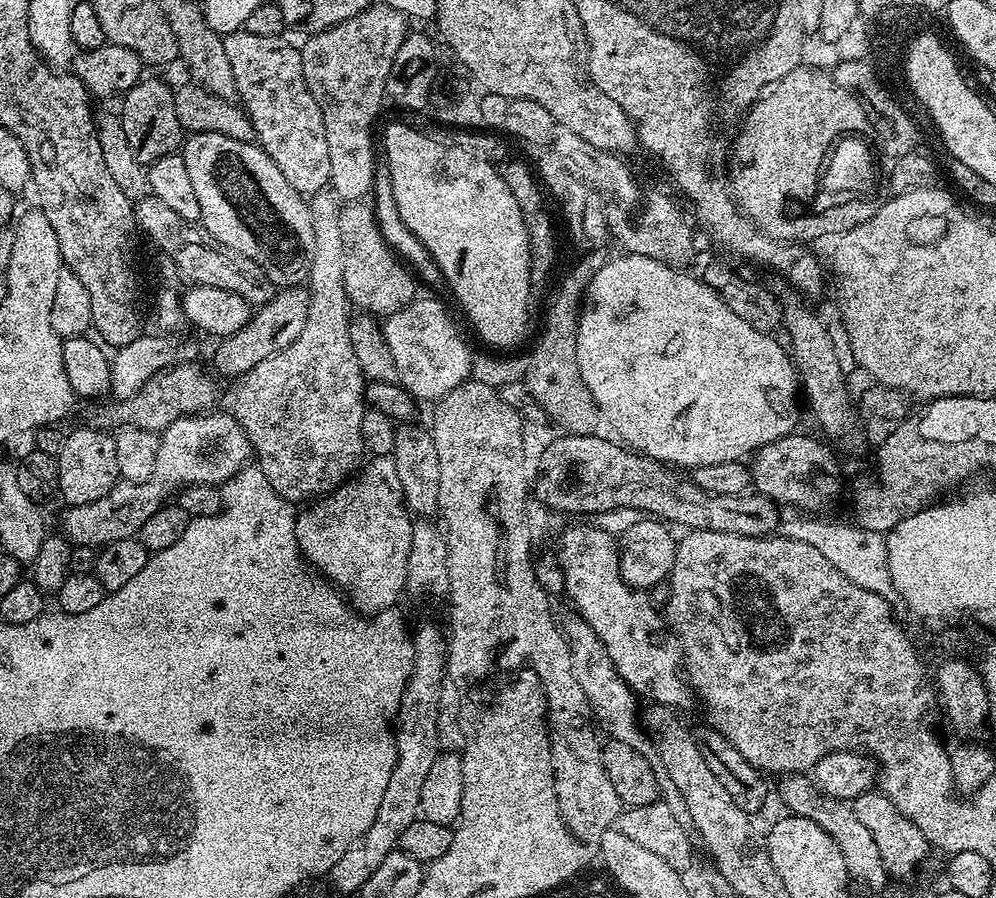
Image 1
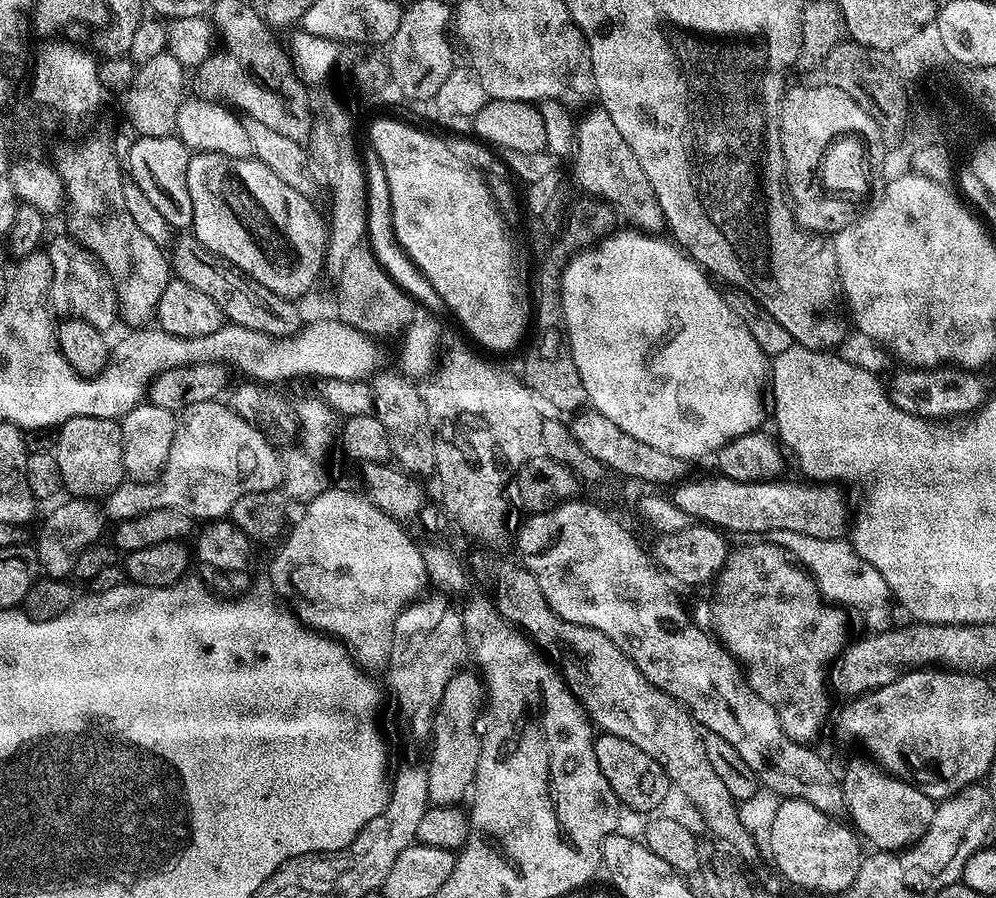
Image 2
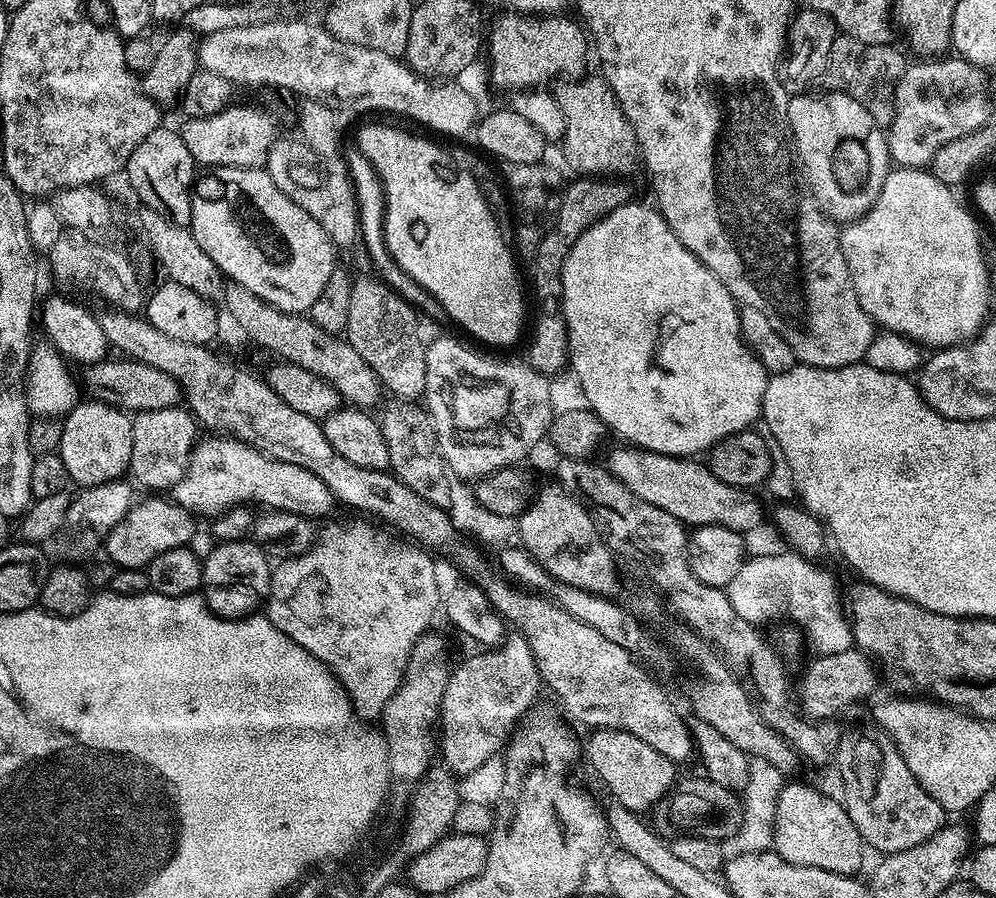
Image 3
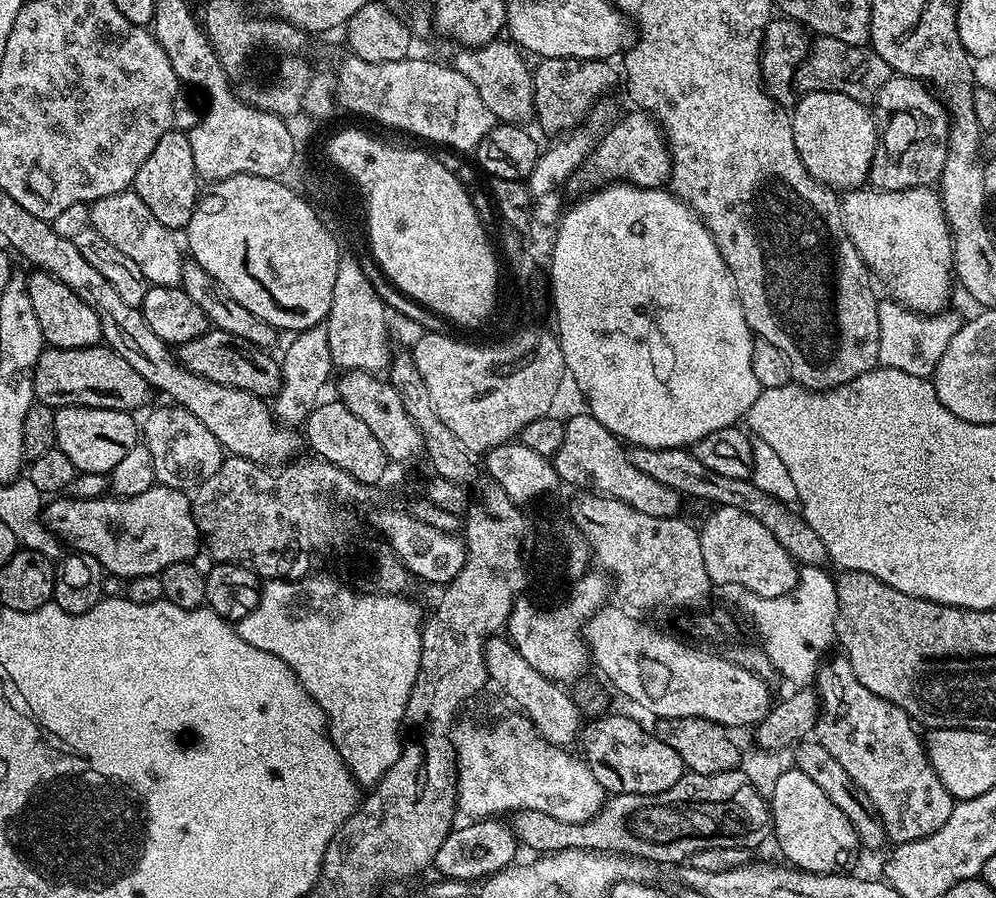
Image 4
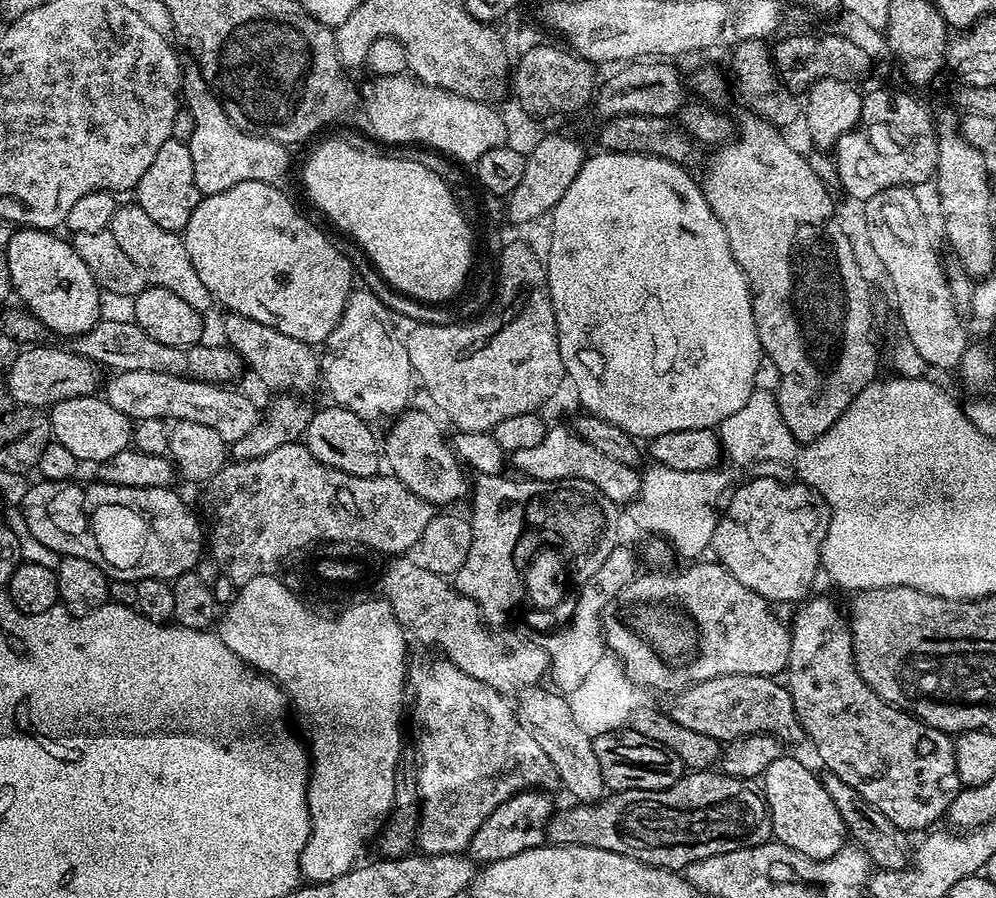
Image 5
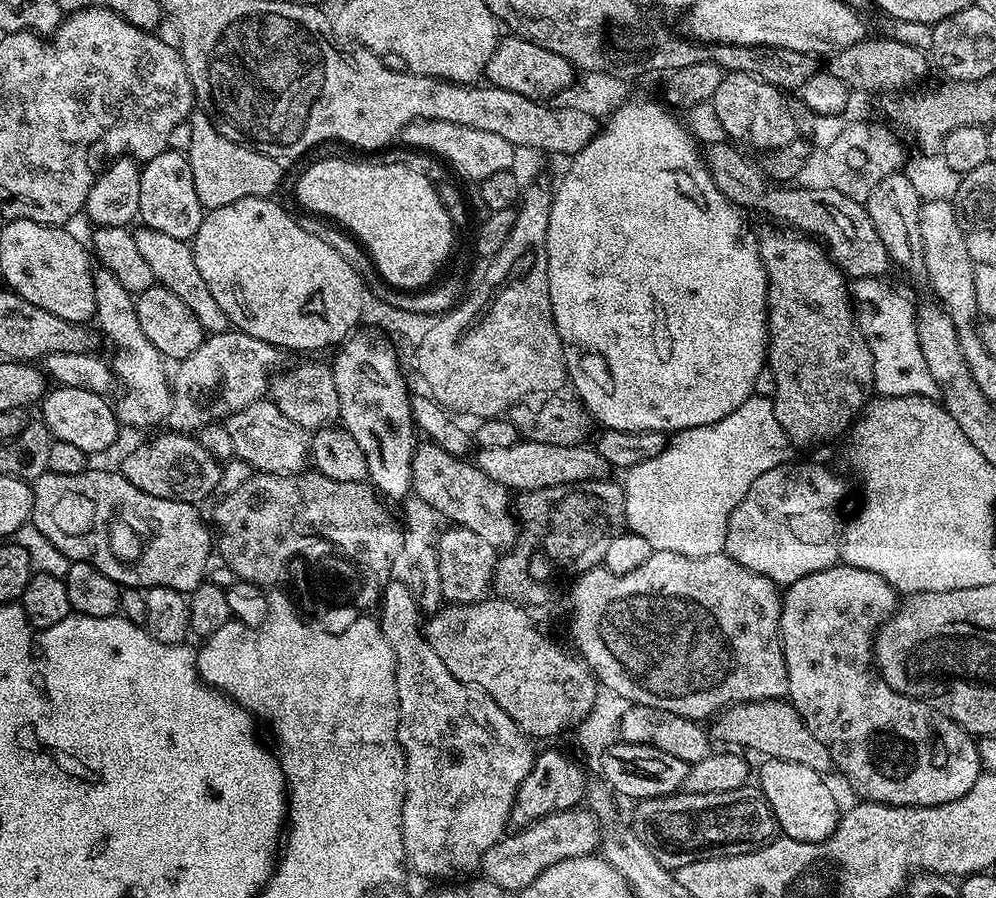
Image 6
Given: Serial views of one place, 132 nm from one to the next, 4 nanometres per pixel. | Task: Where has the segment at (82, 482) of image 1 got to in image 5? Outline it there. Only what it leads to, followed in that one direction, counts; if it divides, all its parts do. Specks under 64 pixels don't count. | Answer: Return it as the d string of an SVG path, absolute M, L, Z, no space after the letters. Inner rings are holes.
M96 394L66 398L52 405L50 419L55 443L66 446L66 450L70 450L70 454L74 454L74 458L82 462L92 460L93 465L112 460L114 454L125 451L134 436L133 421L126 414L122 414L122 410L114 410L108 400Z

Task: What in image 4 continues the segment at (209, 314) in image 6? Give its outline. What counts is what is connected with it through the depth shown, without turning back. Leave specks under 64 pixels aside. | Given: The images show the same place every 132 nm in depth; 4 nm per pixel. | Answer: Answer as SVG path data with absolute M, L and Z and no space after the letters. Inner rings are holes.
M134 190L110 194L106 198L91 201L88 209L90 227L98 230L110 246L122 250L126 258L138 262L142 274L147 278L149 285L161 288L175 288L182 278L183 257L180 248L176 245L173 229L162 226L154 214L150 214L150 206L138 198Z

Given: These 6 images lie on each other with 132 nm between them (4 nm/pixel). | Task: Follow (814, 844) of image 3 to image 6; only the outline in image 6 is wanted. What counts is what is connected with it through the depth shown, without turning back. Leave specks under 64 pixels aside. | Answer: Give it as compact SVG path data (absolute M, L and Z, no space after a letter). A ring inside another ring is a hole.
M765 759L763 763L758 787L774 814L779 831L787 839L798 842L822 842L830 838L840 825L842 807L831 786L824 781L825 777L798 762Z

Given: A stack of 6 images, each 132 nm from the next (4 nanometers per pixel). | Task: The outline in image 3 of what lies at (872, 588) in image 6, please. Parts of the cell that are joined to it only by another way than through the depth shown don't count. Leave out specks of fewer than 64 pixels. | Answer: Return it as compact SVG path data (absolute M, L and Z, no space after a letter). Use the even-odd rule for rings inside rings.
M879 727L872 728L852 728L849 732L844 732L840 736L840 741L836 744L836 768L840 771L840 780L844 783L844 796L842 803L844 809L848 811L850 822L858 830L861 841L872 848L877 848L880 854L891 854L910 850L914 846L930 839L939 828L945 827L946 813L944 807L922 786L906 766L902 754L892 745L892 739L884 735Z

